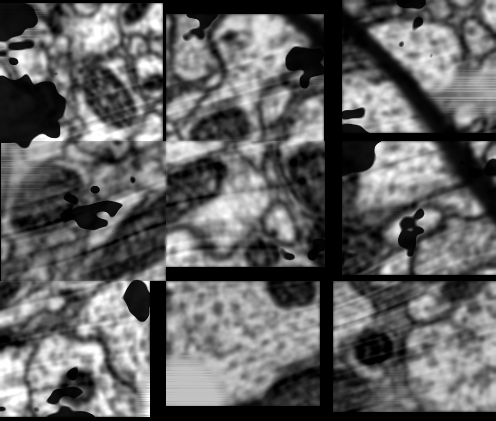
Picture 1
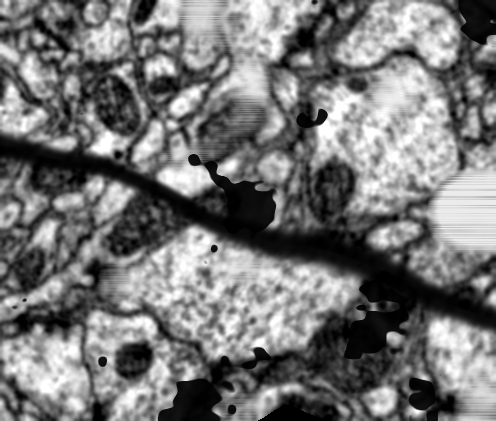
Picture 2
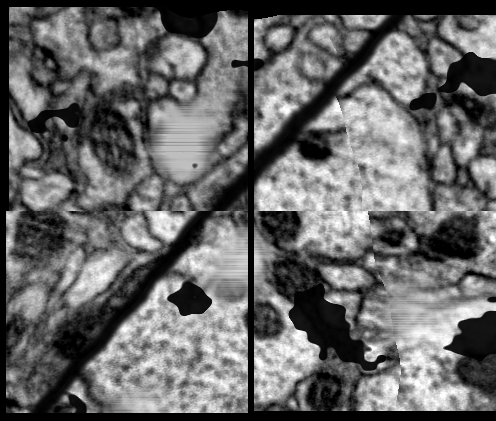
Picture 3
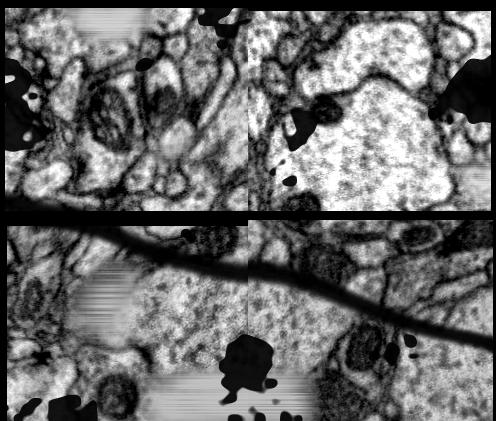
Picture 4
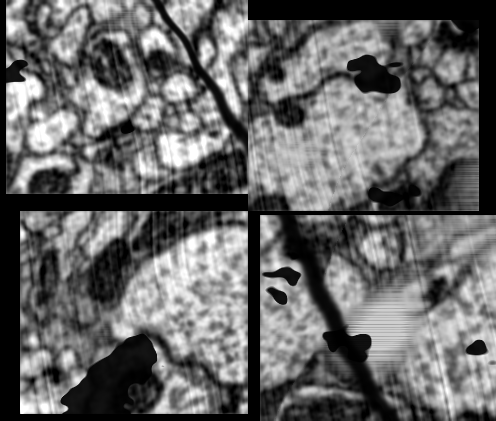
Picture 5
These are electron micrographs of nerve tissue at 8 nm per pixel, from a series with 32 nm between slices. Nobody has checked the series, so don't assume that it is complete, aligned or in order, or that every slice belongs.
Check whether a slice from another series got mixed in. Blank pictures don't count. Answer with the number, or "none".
none

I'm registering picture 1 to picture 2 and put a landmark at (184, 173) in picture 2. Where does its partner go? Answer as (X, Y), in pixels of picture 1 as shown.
(178, 144)

